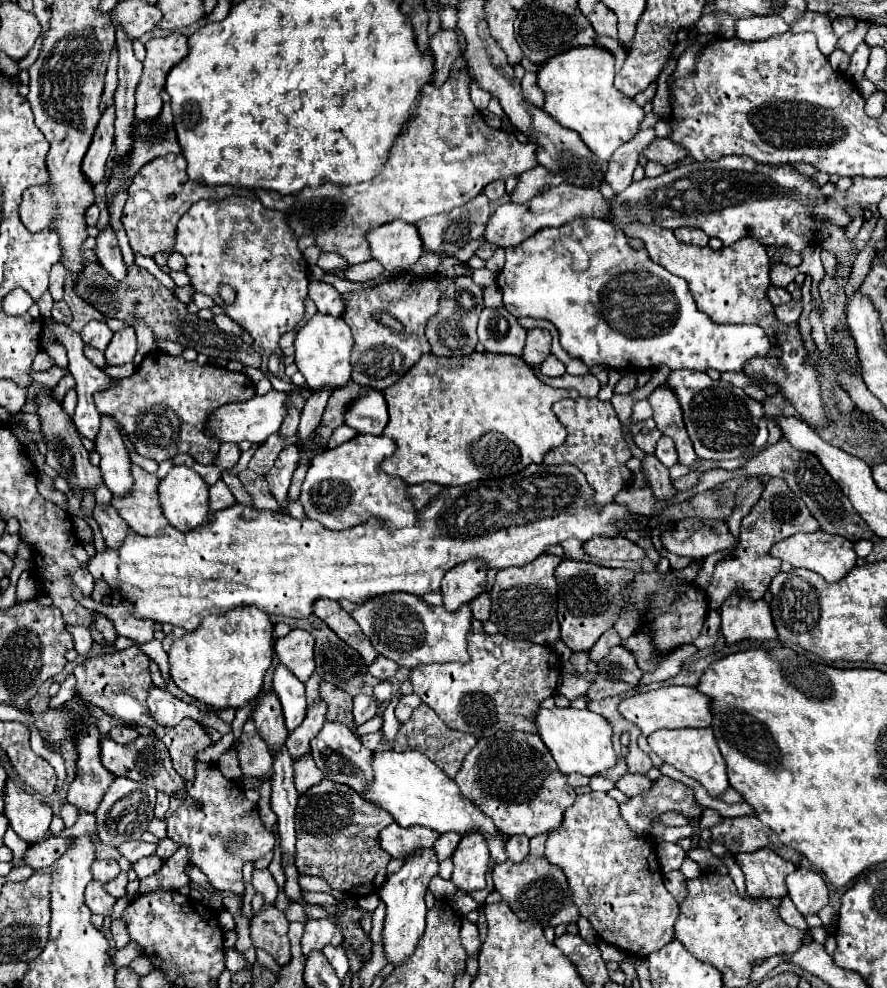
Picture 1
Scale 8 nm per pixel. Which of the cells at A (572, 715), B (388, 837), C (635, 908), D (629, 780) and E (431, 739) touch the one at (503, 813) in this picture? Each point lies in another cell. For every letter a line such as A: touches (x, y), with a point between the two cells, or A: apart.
A: touches (550, 754)
B: apart
C: touches (562, 816)
D: apart
E: touches (464, 758)

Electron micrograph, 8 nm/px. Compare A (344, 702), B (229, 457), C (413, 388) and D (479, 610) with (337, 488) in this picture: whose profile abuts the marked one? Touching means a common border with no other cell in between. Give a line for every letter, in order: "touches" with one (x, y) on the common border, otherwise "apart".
A: apart
B: apart
C: touches (389, 457)
D: apart

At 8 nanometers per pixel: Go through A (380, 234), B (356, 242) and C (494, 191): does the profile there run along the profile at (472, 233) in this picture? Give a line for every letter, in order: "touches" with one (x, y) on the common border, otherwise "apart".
A: touches (420, 235)
B: touches (449, 211)
C: touches (486, 196)

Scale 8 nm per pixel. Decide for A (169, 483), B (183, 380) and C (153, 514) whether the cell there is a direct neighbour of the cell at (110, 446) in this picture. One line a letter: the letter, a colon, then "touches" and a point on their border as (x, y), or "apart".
A: apart
B: touches (111, 416)
C: touches (130, 488)

